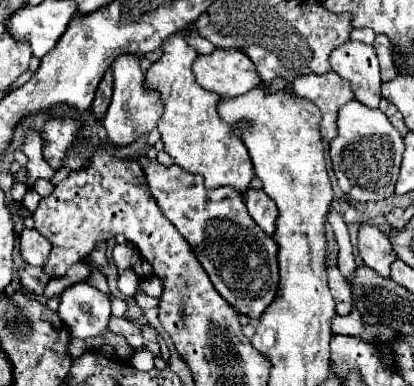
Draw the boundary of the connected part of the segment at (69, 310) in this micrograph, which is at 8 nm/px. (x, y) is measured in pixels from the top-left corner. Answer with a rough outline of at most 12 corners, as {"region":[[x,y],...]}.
{"region":[[85,282],[59,296],[71,336],[107,330],[111,300]]}

